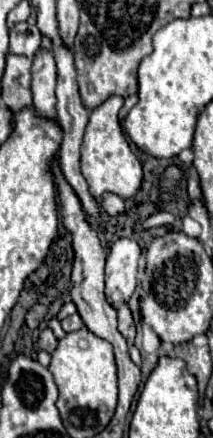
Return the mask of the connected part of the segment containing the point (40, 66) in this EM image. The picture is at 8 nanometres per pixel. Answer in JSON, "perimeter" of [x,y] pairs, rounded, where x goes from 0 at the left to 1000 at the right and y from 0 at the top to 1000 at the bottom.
{"perimeter":[[[188,107],[150,144],[150,217],[178,263],[263,272],[254,203],[263,203],[263,144],[244,121]]]}

